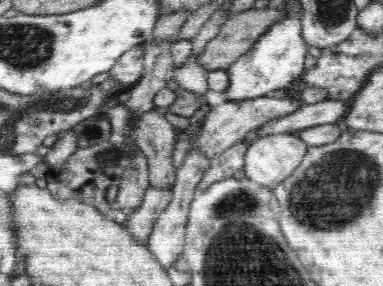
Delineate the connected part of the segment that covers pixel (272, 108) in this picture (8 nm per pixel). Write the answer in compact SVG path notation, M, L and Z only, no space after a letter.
M272 94L265 97L251 98L248 101L227 100L220 105L213 106L208 111L208 114L206 114L203 125L193 137L190 137L186 131L179 134L172 151L173 165L176 170L180 168L190 148L197 148L202 154L205 154L206 158L212 159L214 156L222 154L224 150L228 150L233 144L243 141L248 132L262 128L264 124L275 118L292 114L292 112L298 110L301 106L300 101L296 101L291 97L286 96L278 99Z

